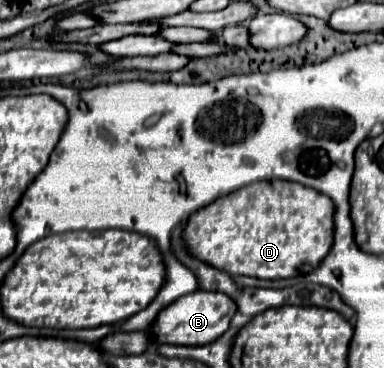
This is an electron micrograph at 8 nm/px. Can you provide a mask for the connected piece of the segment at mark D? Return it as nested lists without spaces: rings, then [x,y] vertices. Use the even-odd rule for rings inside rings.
[[[266,180],[248,184],[200,208],[200,212],[188,218],[186,228],[182,232],[182,240],[194,258],[222,272],[228,272],[230,276],[254,276],[264,280],[294,278],[316,270],[322,258],[328,254],[334,230],[332,218],[334,218],[334,204],[328,196],[320,194],[318,190],[288,180]]]

